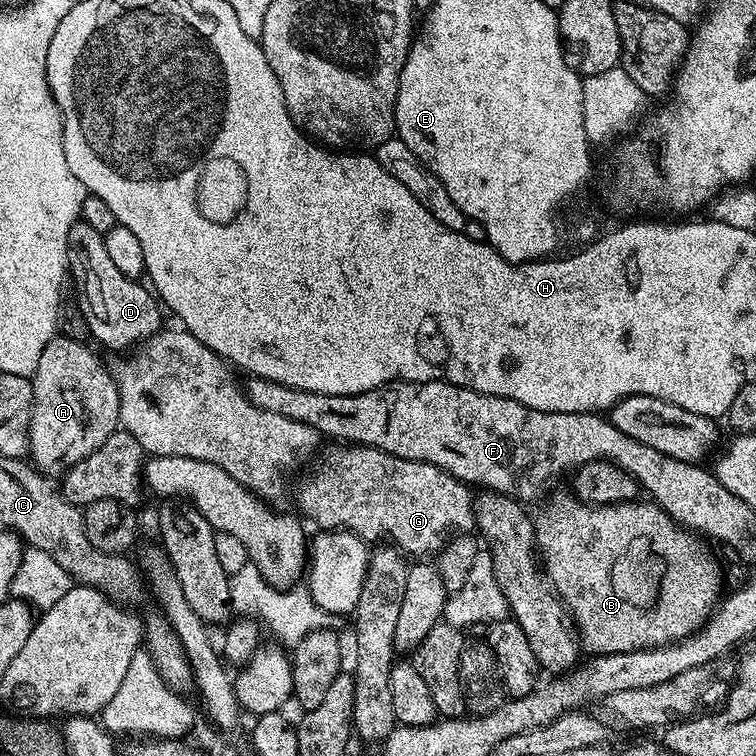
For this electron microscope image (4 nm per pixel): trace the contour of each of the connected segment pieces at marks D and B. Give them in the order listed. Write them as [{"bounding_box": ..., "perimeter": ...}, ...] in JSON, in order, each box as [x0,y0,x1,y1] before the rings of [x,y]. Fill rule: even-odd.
[{"bounding_box":[68,222,162,352],"perimeter":[[[83,222],[72,225],[68,235],[68,267],[71,279],[76,279],[80,312],[97,345],[105,344],[116,352],[123,348],[132,350],[161,331],[162,308],[157,297],[147,287],[144,289],[140,280],[126,278],[126,274],[114,267],[114,262],[106,254],[103,235],[94,230],[94,226]]]},{"bounding_box":[534,490,724,656],"perimeter":[[[565,490],[557,496],[549,495],[543,501],[544,509],[534,516],[534,547],[542,561],[544,574],[547,576],[560,599],[564,601],[568,611],[572,614],[572,622],[578,629],[581,645],[588,648],[596,656],[609,656],[619,652],[633,652],[647,648],[661,648],[667,644],[676,644],[687,636],[693,636],[707,624],[722,600],[724,576],[720,573],[720,564],[704,549],[704,544],[696,532],[689,530],[682,524],[676,523],[659,504],[649,502],[644,498],[623,500],[621,504],[581,504],[571,491]]]}]

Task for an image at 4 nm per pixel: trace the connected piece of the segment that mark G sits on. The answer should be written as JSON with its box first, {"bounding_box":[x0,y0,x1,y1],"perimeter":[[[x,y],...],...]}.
{"bounding_box":[296,446,476,558],"perimeter":[[[348,446],[345,449],[336,456],[336,476],[332,472],[312,476],[296,496],[301,510],[317,524],[317,529],[344,529],[367,542],[380,542],[385,536],[389,545],[399,548],[409,557],[420,558],[423,552],[439,553],[449,533],[468,534],[476,528],[474,492],[464,481],[455,480],[451,474],[433,464],[398,458],[377,448]]]}

